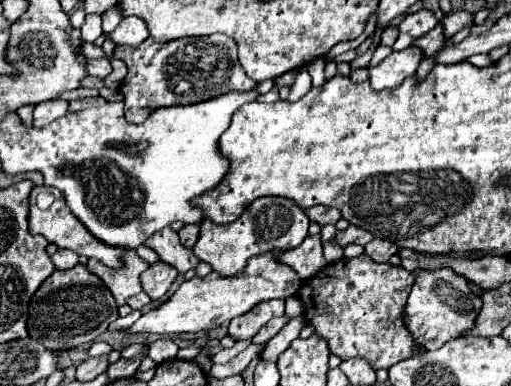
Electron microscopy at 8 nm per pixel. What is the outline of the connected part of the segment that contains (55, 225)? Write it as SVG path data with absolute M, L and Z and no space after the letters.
M42 185L34 187L30 193L30 215L28 215L28 231L32 235L46 237L48 243L54 243L60 249L70 249L82 257L94 257L102 261L106 267L118 267L122 265L120 257L126 249L110 249L108 245L102 245L96 237L90 235L90 231L66 209L66 203L62 201L62 193L54 187Z

